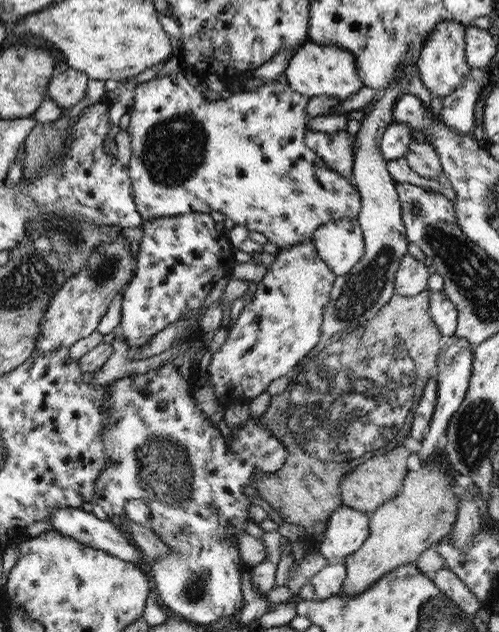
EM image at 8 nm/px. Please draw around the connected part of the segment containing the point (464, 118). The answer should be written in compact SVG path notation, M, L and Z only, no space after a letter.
M468 77L453 93L442 98L443 107L440 117L448 127L451 127L451 130L463 136L472 134L477 97L482 97L479 93L480 87L483 86L472 77Z

